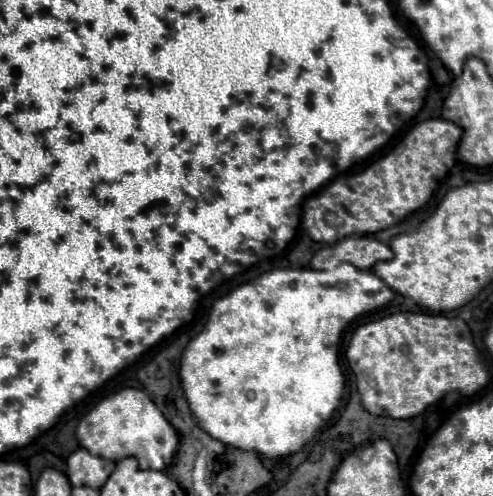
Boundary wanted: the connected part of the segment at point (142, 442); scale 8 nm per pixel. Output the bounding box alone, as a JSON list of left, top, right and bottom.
[76,388,180,470]

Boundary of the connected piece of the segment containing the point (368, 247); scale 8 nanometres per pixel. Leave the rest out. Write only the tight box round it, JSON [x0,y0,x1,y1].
[312,236,394,270]

